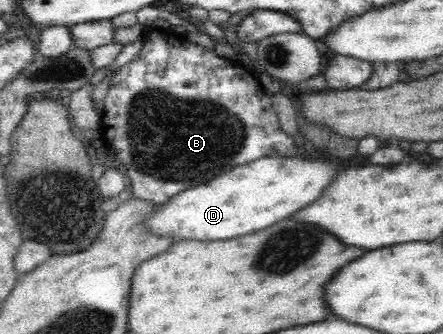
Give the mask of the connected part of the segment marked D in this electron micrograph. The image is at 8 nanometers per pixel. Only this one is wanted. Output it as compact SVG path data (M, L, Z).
M282 156L262 157L254 162L231 168L206 184L183 190L164 204L157 204L152 216L148 218L148 230L154 235L165 236L173 241L230 240L256 233L257 230L268 228L275 222L288 218L300 208L308 206L310 202L314 202L338 172L340 172L340 164L322 158L304 160L304 158Z

